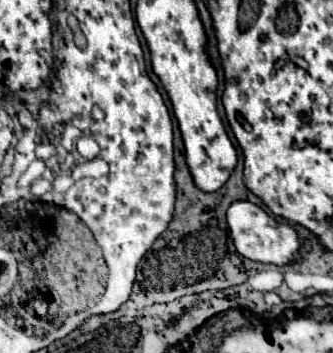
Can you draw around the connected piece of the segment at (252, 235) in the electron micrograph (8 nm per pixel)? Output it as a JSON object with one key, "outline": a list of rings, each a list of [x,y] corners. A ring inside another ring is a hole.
{"outline":[[[235,202],[235,206],[231,206],[227,212],[227,222],[235,248],[241,256],[275,266],[285,266],[299,260],[299,250],[301,250],[299,234],[289,224],[269,216],[261,206],[253,202]]]}

